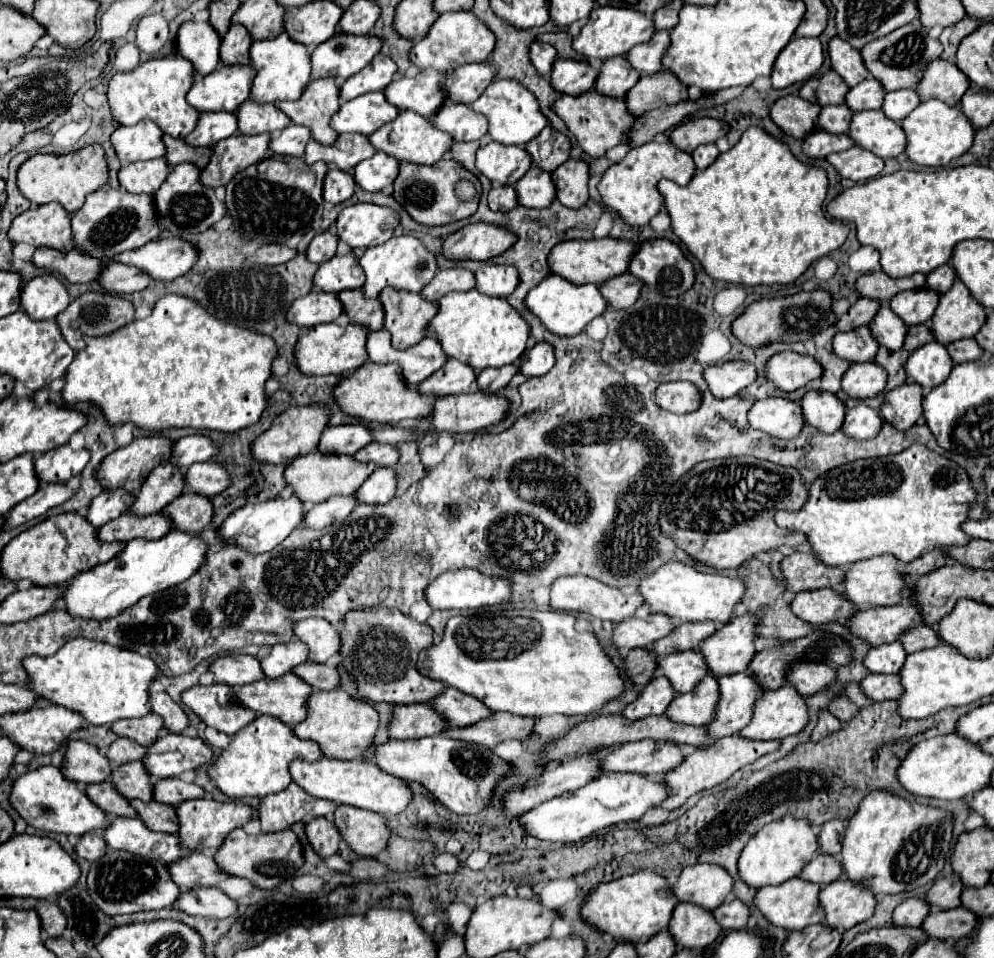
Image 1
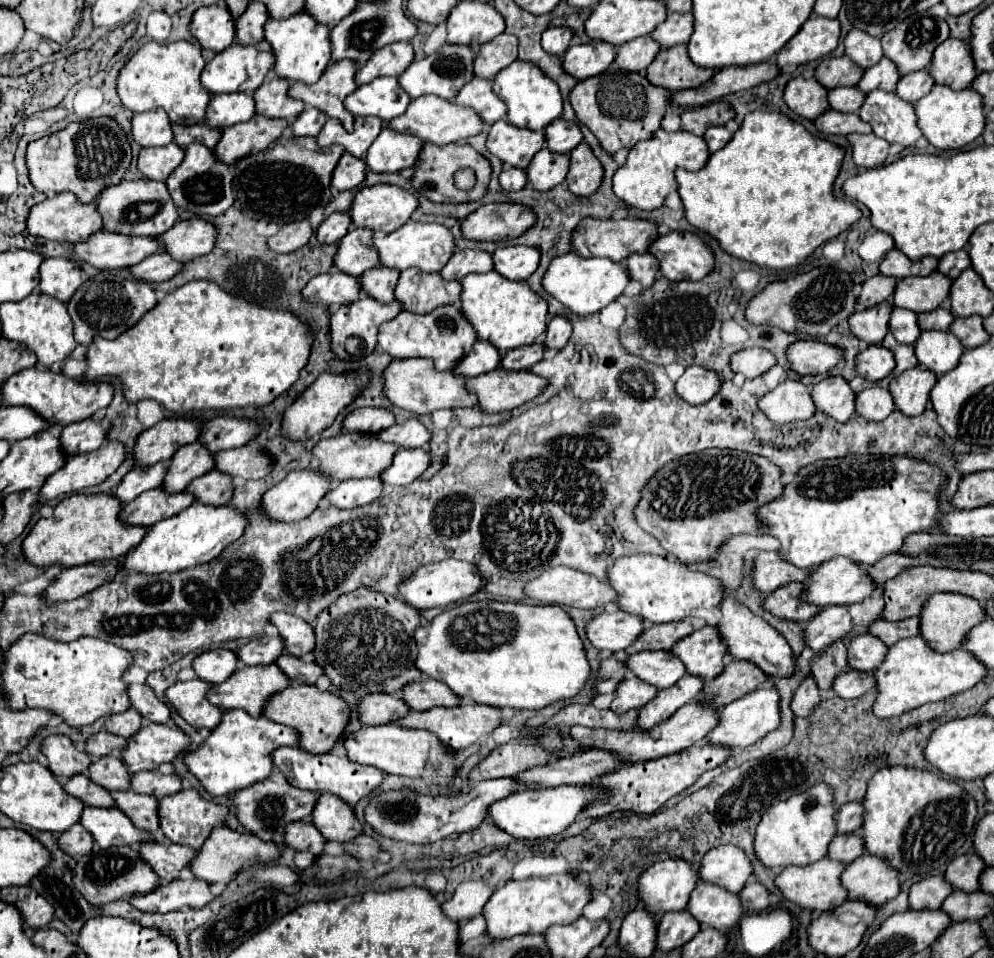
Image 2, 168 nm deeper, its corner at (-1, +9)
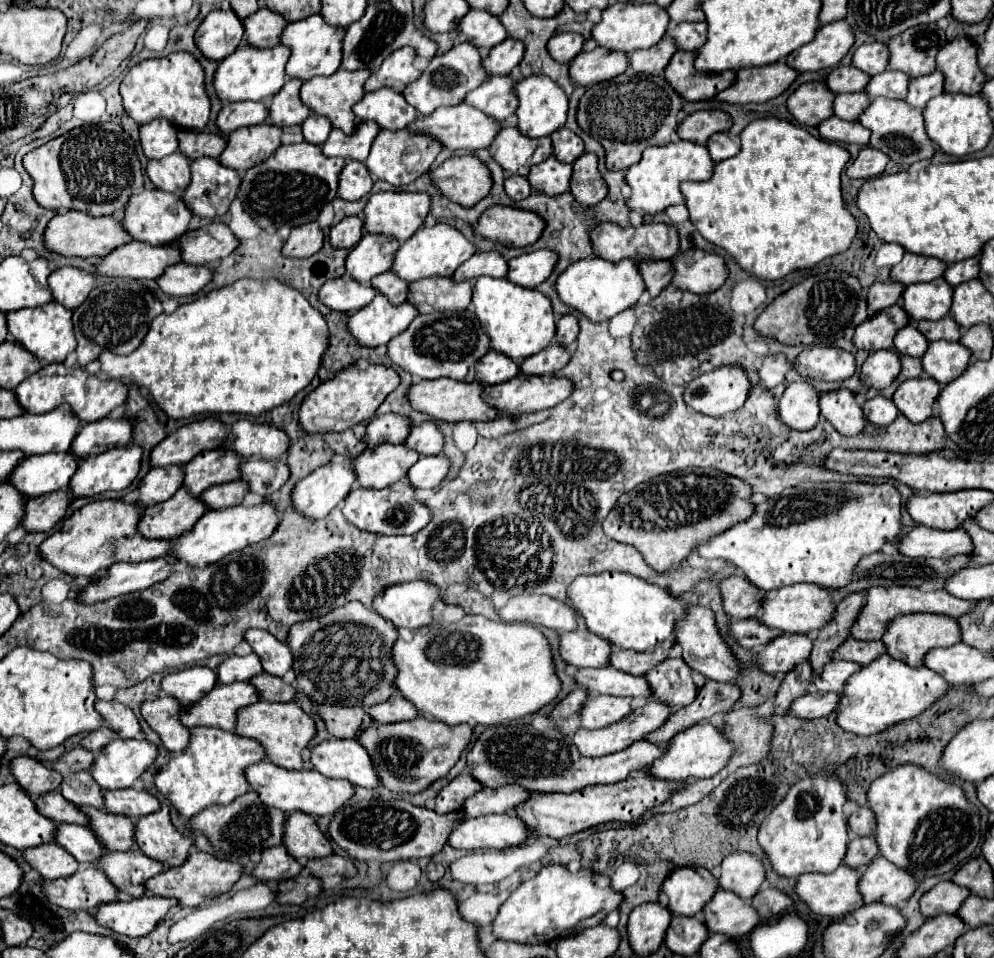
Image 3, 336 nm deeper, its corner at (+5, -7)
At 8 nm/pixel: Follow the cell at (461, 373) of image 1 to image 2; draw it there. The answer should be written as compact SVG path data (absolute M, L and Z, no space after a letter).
M480 340L472 346L470 354L464 356L454 368L454 376L462 376L462 378L470 378L470 376L480 376L486 374L494 368L498 368L500 364L500 352L494 352L494 348L490 348L488 344L482 344Z

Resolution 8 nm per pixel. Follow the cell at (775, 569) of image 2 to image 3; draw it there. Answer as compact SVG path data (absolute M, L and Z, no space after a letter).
M730 576L724 578L718 588L722 594L724 612L732 620L756 618L756 600L760 600L762 592L758 588L752 588L748 580L742 580L742 576Z

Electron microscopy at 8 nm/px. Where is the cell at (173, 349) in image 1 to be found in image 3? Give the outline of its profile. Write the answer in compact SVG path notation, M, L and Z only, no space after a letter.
M244 278L226 288L210 290L208 294L182 304L172 314L160 314L152 320L152 326L136 352L128 356L102 352L98 360L106 378L130 380L138 388L146 388L170 418L192 418L202 412L260 416L262 412L288 402L310 384L320 368L328 340L330 332L326 320L298 290L274 278Z

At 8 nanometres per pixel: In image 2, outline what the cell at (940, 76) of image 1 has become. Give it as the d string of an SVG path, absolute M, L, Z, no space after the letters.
M948 38L934 50L928 74L936 84L946 84L958 92L970 88L978 72L970 60L968 44L956 38Z

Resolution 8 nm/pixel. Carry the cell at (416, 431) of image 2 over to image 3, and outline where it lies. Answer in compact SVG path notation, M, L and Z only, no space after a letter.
M422 422L412 428L406 444L420 454L440 454L444 448L444 436L436 422Z

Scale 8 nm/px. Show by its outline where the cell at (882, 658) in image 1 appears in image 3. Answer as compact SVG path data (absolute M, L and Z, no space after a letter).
M834 660L830 664L824 664L822 672L812 678L810 682L814 684L814 688L818 692L836 692L840 694L840 688L844 686L844 680L848 680L848 676L852 676L852 672L860 670L858 664L852 662L844 662L844 660Z

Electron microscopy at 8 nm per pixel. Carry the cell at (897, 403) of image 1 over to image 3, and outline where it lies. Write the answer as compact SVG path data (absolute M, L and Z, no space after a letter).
M930 376L904 380L894 392L894 404L912 422L922 422L932 416L932 406L940 394L940 384Z

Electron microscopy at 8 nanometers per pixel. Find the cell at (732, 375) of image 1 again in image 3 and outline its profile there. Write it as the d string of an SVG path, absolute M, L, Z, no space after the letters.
M772 354L764 360L764 366L758 370L758 376L764 382L764 386L774 388L774 386L784 382L786 372L792 370L792 368L794 368L794 364L788 362L784 354Z

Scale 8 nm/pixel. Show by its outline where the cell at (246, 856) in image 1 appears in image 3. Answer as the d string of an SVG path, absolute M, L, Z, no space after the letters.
M192 850L188 860L176 868L168 868L166 872L156 874L154 878L150 878L144 886L148 890L148 894L152 896L162 896L162 898L176 898L178 906L188 906L188 908L196 908L202 906L204 902L232 890L234 882L240 878L242 866L234 864L234 862L226 862L226 860L218 860L206 852L200 850Z

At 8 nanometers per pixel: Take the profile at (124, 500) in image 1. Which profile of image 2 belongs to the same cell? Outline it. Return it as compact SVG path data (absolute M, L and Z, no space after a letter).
M158 462L154 466L146 466L146 468L136 468L130 470L122 482L118 484L118 488L114 490L114 496L120 502L132 502L136 496L140 496L146 490L158 488L162 484L162 476L166 474L168 462Z

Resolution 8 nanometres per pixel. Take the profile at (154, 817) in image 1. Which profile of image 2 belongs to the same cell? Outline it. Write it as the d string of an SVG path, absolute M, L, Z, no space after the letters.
M132 790L126 792L112 792L112 798L116 800L116 806L130 816L134 826L156 832L160 828L160 818L158 818L158 800L154 796L138 796Z

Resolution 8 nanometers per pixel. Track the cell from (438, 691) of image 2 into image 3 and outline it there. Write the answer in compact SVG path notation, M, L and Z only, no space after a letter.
M400 694L388 698L386 702L380 702L380 704L374 704L366 710L372 720L376 722L400 722L400 720L408 720L408 718L416 718L420 716L420 712L416 712L412 708L412 704L408 704L408 700L404 700Z

